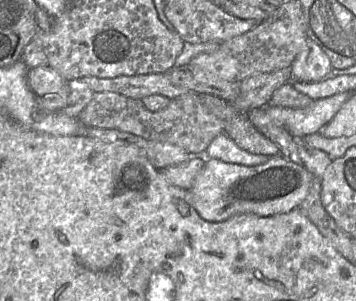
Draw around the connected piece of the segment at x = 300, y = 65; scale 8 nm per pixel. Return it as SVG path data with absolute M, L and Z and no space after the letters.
M310 38L290 66L292 81L300 82L321 81L330 75L331 69L328 56Z

